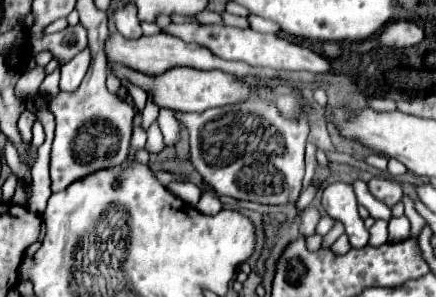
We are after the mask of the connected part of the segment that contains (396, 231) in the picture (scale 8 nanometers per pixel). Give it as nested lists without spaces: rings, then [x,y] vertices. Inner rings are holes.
[[[406,216],[388,220],[388,242],[402,242],[410,236],[410,222]]]

